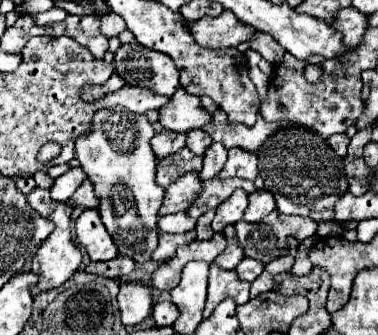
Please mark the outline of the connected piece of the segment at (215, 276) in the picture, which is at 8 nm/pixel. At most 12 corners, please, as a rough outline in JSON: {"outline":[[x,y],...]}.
{"outline":[[211,265],[203,317],[227,297],[249,301],[249,283],[235,271]]}

